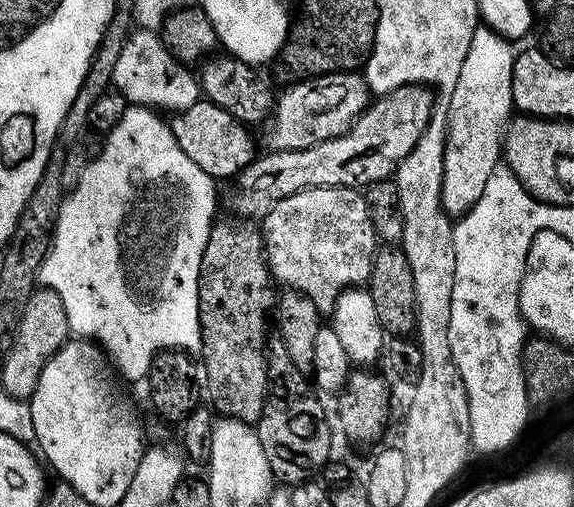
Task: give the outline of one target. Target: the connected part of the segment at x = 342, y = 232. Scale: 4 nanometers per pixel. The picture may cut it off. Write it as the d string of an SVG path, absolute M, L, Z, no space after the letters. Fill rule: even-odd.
M308 188L285 196L260 221L269 274L278 285L309 296L321 314L332 313L335 302L346 288L364 285L371 274L379 241L367 210L364 195L355 188Z

